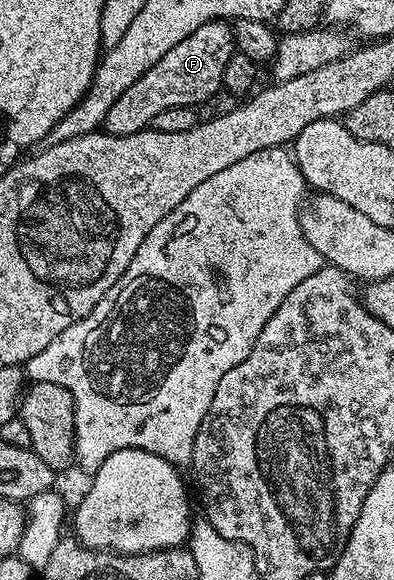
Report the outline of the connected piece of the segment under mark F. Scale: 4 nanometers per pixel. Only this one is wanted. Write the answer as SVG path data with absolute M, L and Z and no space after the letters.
M211 20L205 26L197 26L189 38L177 42L162 58L149 66L117 102L113 102L109 114L105 114L103 128L114 136L137 134L144 131L169 106L200 106L215 91L223 88L223 71L229 58L236 52L235 34L232 25L225 20Z

